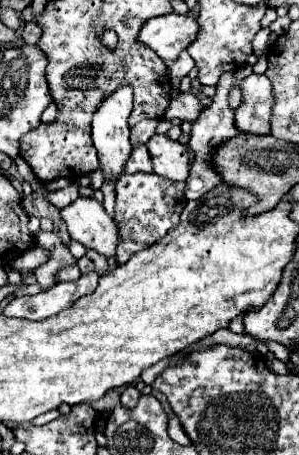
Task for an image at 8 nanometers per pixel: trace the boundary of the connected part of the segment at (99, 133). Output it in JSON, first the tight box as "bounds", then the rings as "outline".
{"bounds":[93,84,133,178],"outline":[[[123,84],[121,88],[117,88],[115,92],[107,94],[101,102],[101,106],[97,108],[97,112],[93,114],[93,144],[99,152],[99,162],[101,162],[101,170],[105,176],[111,178],[119,178],[119,174],[123,172],[125,160],[131,154],[131,142],[129,142],[129,114],[131,114],[131,106],[133,106],[133,88],[129,84]]]}

